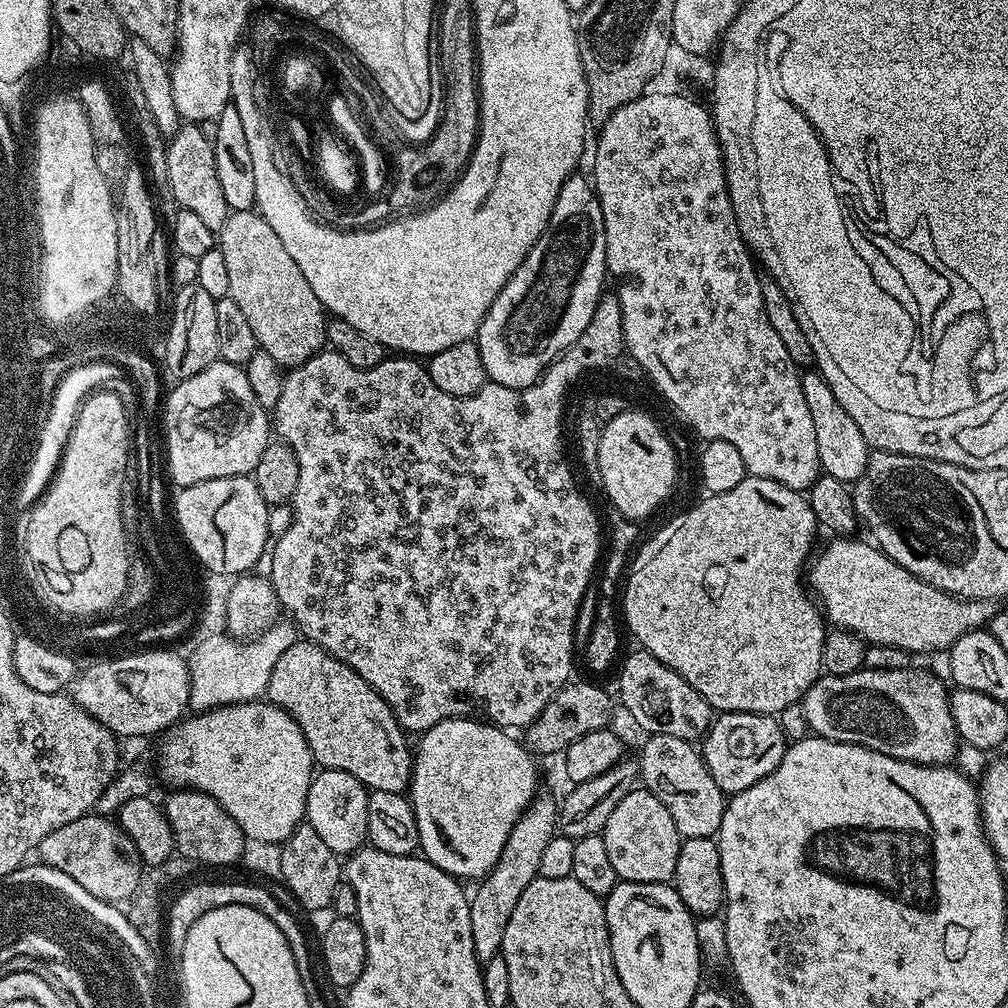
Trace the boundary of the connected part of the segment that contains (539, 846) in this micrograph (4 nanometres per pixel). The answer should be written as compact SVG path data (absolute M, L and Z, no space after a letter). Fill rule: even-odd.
M543 794L533 796L518 822L514 822L498 862L475 885L476 893L473 891L470 896L470 934L474 934L474 954L482 962L498 955L502 946L502 934L506 934L506 922L510 922L510 914L514 914L514 906L518 906L522 890L526 890L526 886L530 886L530 882L536 879L538 862L542 862L546 842L550 842L557 832L557 797Z

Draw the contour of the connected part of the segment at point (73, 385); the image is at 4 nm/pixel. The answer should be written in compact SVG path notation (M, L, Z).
M96 361L86 366L72 368L64 375L64 378L56 385L55 394L52 398L52 404L48 409L49 416L43 429L41 429L36 440L29 440L28 452L28 472L32 472L32 494L37 498L47 491L56 469L59 467L59 460L63 455L63 449L68 441L68 436L72 432L75 424L76 415L79 412L83 400L96 389L99 389L98 380L108 378L119 369L114 362Z

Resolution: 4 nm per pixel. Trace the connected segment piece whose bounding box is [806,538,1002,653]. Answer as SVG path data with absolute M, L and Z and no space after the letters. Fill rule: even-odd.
M832 538L832 541L830 541L829 544L821 550L821 552L819 549L819 551L815 553L810 567L807 569L806 584L807 587L814 593L815 599L818 601L819 607L822 609L827 623L845 632L853 632L854 635L860 637L860 639L864 641L865 645L872 646L872 644L881 644L884 648L897 648L900 652L941 651L940 653L943 653L945 650L951 648L954 642L958 642L958 638L962 638L962 634L983 629L989 620L995 618L997 612L999 612L1002 607L1001 601L999 600L962 600L959 596L952 596L948 592L938 590L934 586L930 586L926 582L922 582L914 574L910 574L910 570L906 570L902 566L898 566L898 562L894 562L886 555L886 553L880 551L880 549L876 547L875 543L869 542L867 539L865 539L866 541L852 539L856 538Z

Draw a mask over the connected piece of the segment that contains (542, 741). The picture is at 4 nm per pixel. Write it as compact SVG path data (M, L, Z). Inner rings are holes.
M569 682L546 702L533 724L528 725L522 740L537 757L563 753L582 734L590 734L599 728L609 727L612 716L612 700L596 684L575 684ZM525 735L525 736L524 736Z

